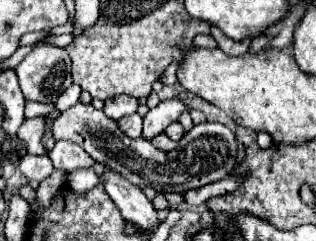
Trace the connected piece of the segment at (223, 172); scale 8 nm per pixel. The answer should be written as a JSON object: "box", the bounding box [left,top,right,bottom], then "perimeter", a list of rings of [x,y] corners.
{"box":[52,102,236,192],"perimeter":[[[76,102],[72,108],[62,112],[54,124],[52,132],[56,140],[70,140],[82,146],[96,164],[108,164],[112,172],[120,172],[126,180],[138,188],[152,186],[158,192],[186,192],[192,188],[206,186],[210,182],[222,180],[230,174],[236,164],[236,138],[230,128],[218,122],[204,122],[194,126],[184,134],[178,148],[172,152],[162,152],[154,148],[150,140],[132,140],[120,132],[120,126],[110,120],[102,110],[96,110],[92,104]]]}

